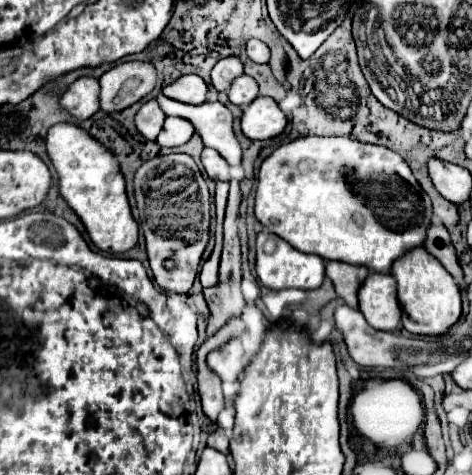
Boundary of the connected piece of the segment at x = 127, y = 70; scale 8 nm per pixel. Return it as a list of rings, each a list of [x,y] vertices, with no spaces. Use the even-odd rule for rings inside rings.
[[[128,61],[114,65],[100,77],[100,111],[102,113],[118,113],[144,95],[148,95],[156,85],[156,69],[152,63]],[[130,79],[138,79],[140,85],[132,91],[124,91],[124,83]]]

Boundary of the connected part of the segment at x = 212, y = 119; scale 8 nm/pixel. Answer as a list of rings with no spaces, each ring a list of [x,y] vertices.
[[[156,95],[156,101],[166,117],[188,119],[194,127],[194,133],[200,135],[204,147],[216,149],[230,165],[242,163],[242,149],[232,131],[232,113],[220,101],[188,105],[174,99]]]

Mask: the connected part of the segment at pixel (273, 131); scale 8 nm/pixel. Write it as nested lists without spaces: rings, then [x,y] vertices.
[[[258,97],[242,113],[242,133],[248,139],[272,139],[286,127],[286,117],[270,97]]]

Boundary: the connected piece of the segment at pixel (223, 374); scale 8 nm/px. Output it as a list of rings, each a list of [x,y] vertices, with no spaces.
[[[230,339],[220,349],[214,349],[208,353],[208,367],[216,371],[216,375],[222,381],[238,381],[242,369],[244,369],[244,351],[242,343],[238,339]]]

